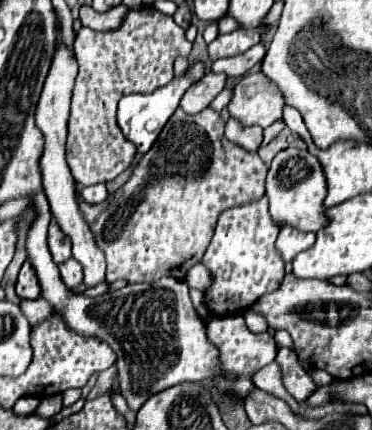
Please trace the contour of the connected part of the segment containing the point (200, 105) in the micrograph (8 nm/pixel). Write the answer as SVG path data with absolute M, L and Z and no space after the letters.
M208 73L198 83L194 83L182 97L180 107L188 115L196 115L210 105L210 101L224 89L226 75L224 73Z

